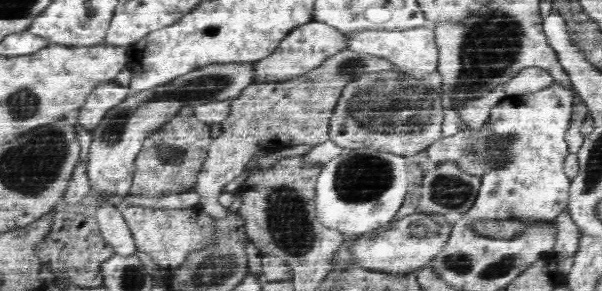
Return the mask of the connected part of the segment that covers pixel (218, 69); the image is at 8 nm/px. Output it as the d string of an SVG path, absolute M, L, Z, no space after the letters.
M252 62L240 63L213 63L206 67L198 68L195 71L188 72L187 75L179 76L172 83L155 87L140 93L134 93L115 106L101 120L98 128L93 130L93 140L89 147L87 163L88 194L95 195L90 202L92 209L99 208L107 203L108 195L125 196L130 194L133 184L133 172L135 169L135 159L143 147L143 140L151 135L156 129L159 129L164 123L167 123L181 106L196 106L197 104L206 104L212 101L229 101L236 99L240 94L257 83L256 64Z

